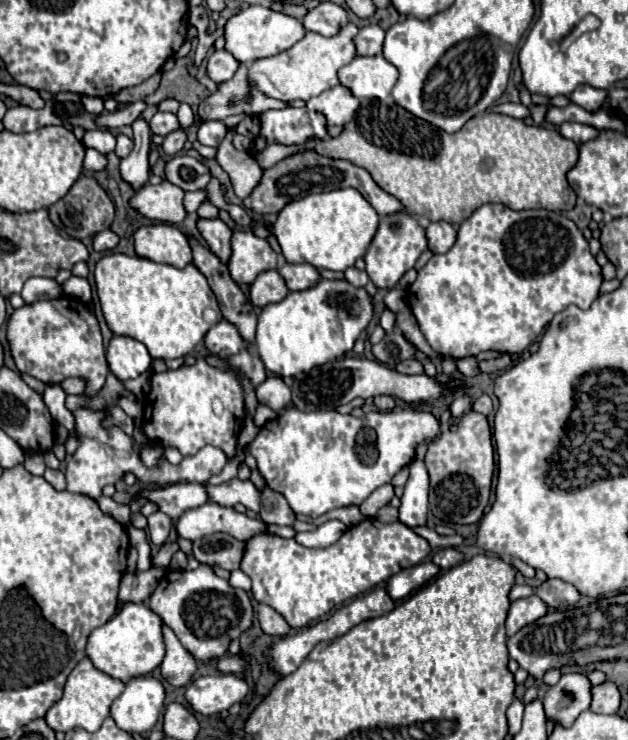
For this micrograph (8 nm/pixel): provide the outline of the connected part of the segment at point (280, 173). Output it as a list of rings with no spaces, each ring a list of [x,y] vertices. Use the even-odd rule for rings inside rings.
[[[312,150],[286,156],[276,166],[264,168],[262,180],[258,182],[258,186],[252,190],[252,194],[248,198],[244,198],[244,208],[252,210],[256,214],[278,214],[280,208],[284,208],[284,204],[288,204],[292,200],[298,200],[312,192],[330,192],[330,190],[338,190],[338,188],[356,188],[372,204],[372,208],[378,214],[392,214],[392,212],[402,210],[402,204],[394,196],[384,192],[372,180],[368,170],[364,170],[348,160],[334,160],[334,158],[320,156],[318,152],[312,152]]]

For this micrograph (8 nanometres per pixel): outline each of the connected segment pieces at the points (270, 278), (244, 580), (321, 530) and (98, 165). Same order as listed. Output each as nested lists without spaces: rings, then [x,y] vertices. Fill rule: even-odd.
[[[276,270],[262,272],[252,284],[250,284],[250,300],[254,306],[266,306],[280,302],[288,294],[288,288],[280,274]]]
[[[234,570],[232,576],[230,576],[230,584],[234,588],[244,588],[244,590],[250,590],[250,578],[242,572],[242,570]]]
[[[328,520],[322,526],[318,526],[314,532],[298,532],[296,542],[308,548],[326,548],[334,544],[346,530],[348,526],[342,524],[340,520]]]
[[[86,148],[86,156],[84,156],[84,166],[90,170],[102,170],[106,166],[106,158],[94,150],[94,148]]]

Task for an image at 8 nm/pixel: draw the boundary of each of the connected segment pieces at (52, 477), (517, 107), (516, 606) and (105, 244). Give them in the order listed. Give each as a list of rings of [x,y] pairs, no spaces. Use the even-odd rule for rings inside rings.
[[[46,468],[44,478],[46,478],[46,482],[48,482],[52,488],[56,488],[56,490],[64,490],[64,488],[66,488],[66,480],[64,480],[64,474],[62,474],[60,470]]]
[[[514,102],[496,104],[496,106],[490,106],[488,110],[498,112],[498,114],[506,114],[506,116],[512,116],[512,118],[526,118],[526,116],[530,114],[526,106],[522,106],[522,104],[514,104]]]
[[[532,594],[528,598],[514,600],[510,604],[510,612],[508,612],[508,618],[506,618],[508,636],[516,634],[520,628],[524,628],[526,624],[536,622],[538,618],[542,618],[546,614],[548,614],[548,606],[536,594]]]
[[[104,230],[100,234],[94,236],[94,250],[96,252],[104,252],[104,250],[112,250],[118,244],[118,234],[112,230]]]

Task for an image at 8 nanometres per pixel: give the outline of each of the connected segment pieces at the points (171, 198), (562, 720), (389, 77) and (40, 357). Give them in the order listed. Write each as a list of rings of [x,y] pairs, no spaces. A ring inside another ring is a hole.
[[[164,180],[158,186],[144,184],[130,204],[150,220],[160,220],[166,224],[180,224],[186,218],[184,190],[176,188],[172,182]]]
[[[564,674],[560,678],[560,682],[556,686],[552,686],[546,694],[544,694],[544,710],[546,710],[546,718],[552,718],[556,724],[572,724],[572,720],[588,710],[590,704],[590,682],[586,676],[582,674]]]
[[[382,54],[356,56],[340,68],[338,78],[356,98],[386,98],[398,80],[398,72]]]
[[[60,296],[56,300],[38,300],[32,304],[24,304],[22,308],[16,308],[14,314],[8,318],[6,324],[6,338],[10,344],[10,354],[20,372],[26,372],[46,384],[56,384],[56,378],[70,378],[70,376],[80,376],[88,382],[88,394],[98,392],[108,376],[108,364],[104,356],[104,346],[102,346],[102,336],[100,336],[100,326],[92,310],[82,304],[76,298],[70,296]]]

